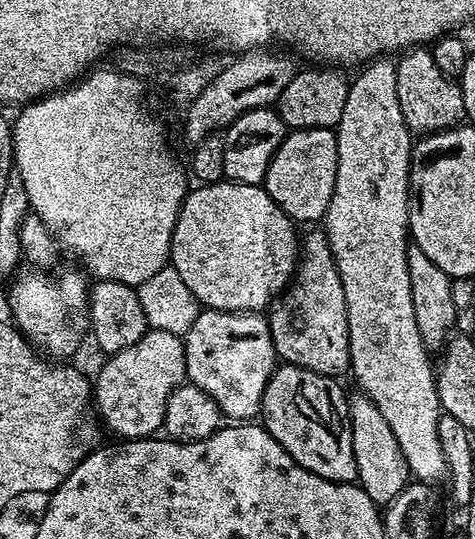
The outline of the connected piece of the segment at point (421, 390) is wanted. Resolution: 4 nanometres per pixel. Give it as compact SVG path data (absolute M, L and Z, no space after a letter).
M380 56L371 59L358 71L356 78L350 79L347 87L347 99L345 100L345 112L341 112L341 120L338 126L334 127L335 139L337 140L337 184L333 192L333 200L329 200L327 217L325 219L325 233L329 240L329 246L333 252L333 260L337 264L337 272L341 276L341 284L345 288L345 304L349 312L349 348L351 349L350 373L355 374L359 381L358 389L377 404L381 416L389 423L397 445L401 447L401 453L409 464L412 475L418 481L428 484L438 483L442 474L448 473L445 452L441 448L441 440L437 432L441 407L439 404L439 393L435 387L436 367L433 365L433 358L430 358L429 348L421 340L421 332L417 332L417 316L413 316L413 292L409 292L409 264L407 263L407 247L409 245L409 227L407 215L411 205L411 147L413 135L405 124L405 116L401 116L401 103L397 100L397 72L396 63L390 57Z

